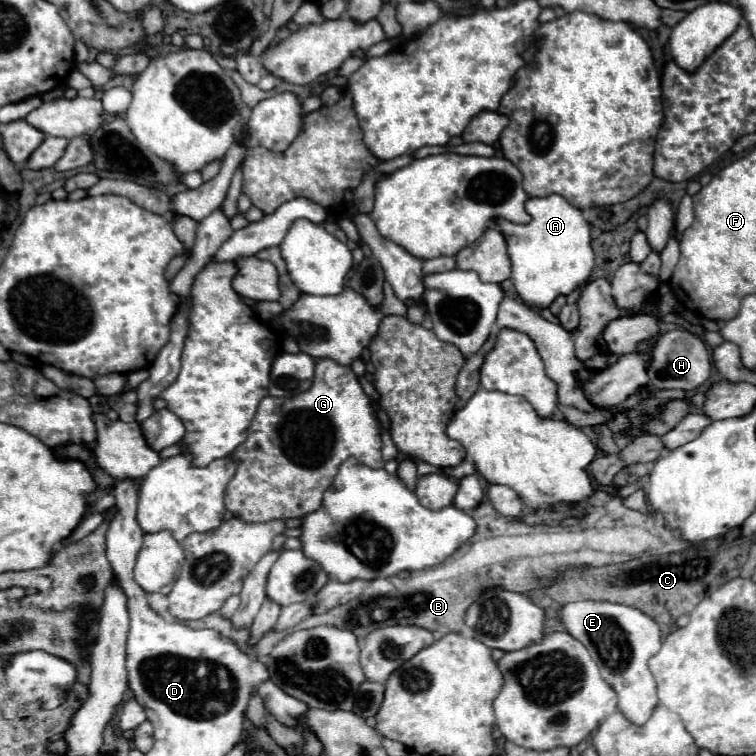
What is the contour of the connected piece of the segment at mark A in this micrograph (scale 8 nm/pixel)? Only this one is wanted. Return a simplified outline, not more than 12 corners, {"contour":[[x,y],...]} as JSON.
{"contour":[[561,195],[527,225],[495,219],[511,281],[533,307],[585,287],[589,223]]}

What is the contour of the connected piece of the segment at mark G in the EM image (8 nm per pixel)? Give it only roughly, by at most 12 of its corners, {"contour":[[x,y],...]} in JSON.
{"contour":[[349,365],[265,397],[225,507],[303,517],[349,457],[383,467],[371,399]]}

